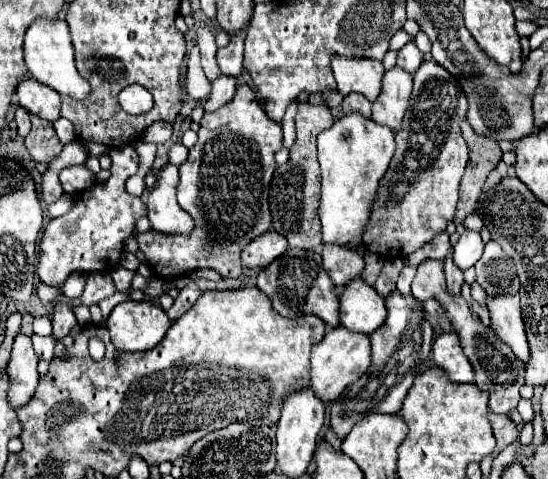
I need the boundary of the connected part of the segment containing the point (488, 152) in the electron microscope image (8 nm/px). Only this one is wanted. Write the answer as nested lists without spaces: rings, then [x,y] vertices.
[[[462,120],[460,128],[470,146],[470,162],[460,180],[460,200],[458,200],[454,224],[462,224],[464,218],[474,212],[474,206],[478,202],[478,196],[482,192],[488,174],[496,168],[498,160],[502,158],[502,150],[494,138],[492,140],[488,136],[482,138],[480,134],[476,136],[476,132],[466,120]]]

